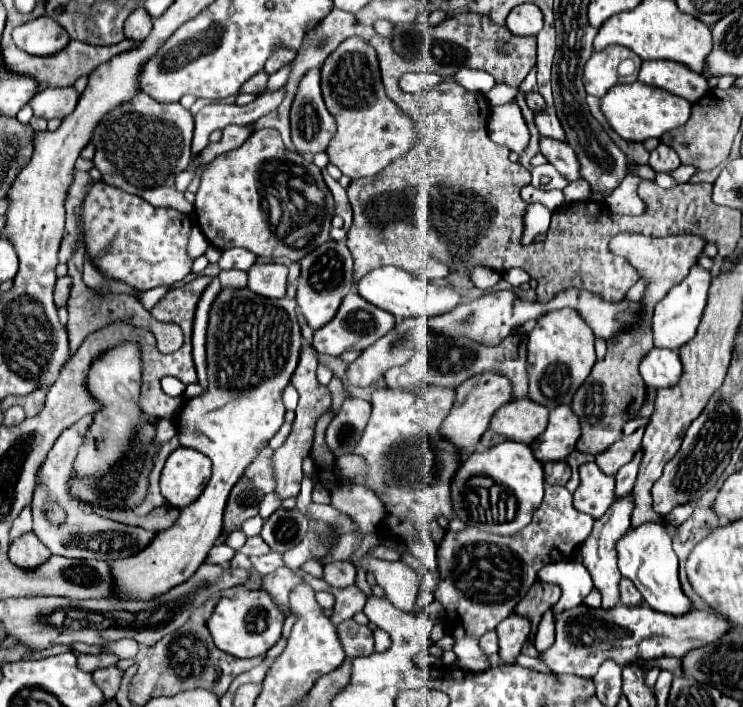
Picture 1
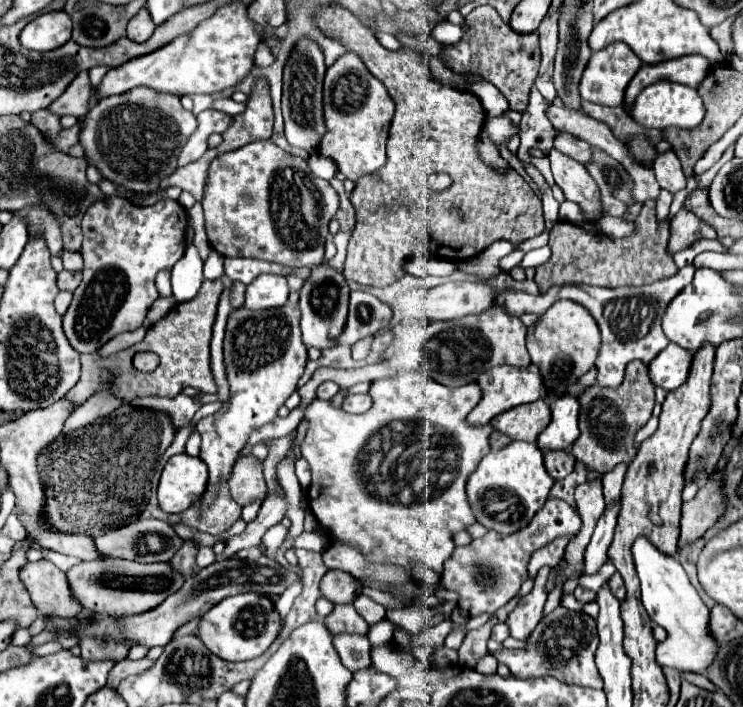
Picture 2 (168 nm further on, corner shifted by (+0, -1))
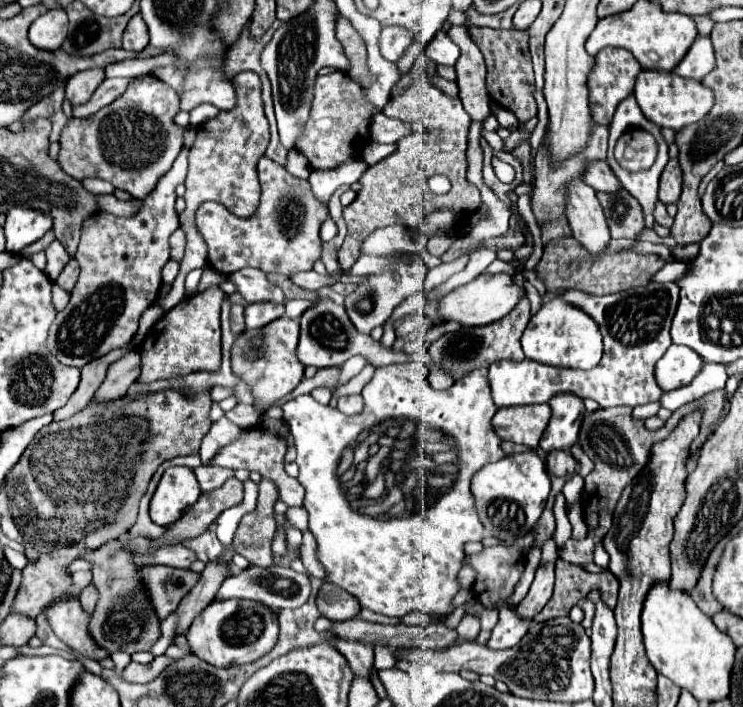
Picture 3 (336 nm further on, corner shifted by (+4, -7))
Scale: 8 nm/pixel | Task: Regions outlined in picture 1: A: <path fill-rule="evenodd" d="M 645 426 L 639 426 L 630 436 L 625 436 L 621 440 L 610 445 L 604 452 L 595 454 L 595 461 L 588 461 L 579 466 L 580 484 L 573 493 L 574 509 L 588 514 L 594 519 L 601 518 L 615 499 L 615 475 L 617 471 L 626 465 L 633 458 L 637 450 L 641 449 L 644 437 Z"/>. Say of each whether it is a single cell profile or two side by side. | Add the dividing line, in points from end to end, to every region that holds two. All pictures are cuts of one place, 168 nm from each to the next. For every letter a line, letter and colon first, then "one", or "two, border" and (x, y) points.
A: two, border (595, 460), (595, 463), (604, 473), (614, 475)

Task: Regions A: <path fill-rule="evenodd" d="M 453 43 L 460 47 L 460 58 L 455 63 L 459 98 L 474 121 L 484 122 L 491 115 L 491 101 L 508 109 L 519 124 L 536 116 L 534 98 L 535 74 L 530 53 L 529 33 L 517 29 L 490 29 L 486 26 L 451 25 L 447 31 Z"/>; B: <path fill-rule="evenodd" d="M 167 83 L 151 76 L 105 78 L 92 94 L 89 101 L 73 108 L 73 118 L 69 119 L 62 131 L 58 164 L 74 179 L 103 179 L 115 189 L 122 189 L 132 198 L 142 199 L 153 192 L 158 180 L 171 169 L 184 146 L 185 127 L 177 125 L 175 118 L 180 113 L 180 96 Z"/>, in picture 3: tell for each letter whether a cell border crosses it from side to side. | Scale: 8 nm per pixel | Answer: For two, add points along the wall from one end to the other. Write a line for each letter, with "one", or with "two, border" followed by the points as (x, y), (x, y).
A: two, border (468, 27), (471, 40), (479, 49), (484, 59), (486, 69), (485, 89), (491, 100)
B: two, border (141, 77), (137, 78), (114, 100), (92, 114), (83, 118), (73, 117)

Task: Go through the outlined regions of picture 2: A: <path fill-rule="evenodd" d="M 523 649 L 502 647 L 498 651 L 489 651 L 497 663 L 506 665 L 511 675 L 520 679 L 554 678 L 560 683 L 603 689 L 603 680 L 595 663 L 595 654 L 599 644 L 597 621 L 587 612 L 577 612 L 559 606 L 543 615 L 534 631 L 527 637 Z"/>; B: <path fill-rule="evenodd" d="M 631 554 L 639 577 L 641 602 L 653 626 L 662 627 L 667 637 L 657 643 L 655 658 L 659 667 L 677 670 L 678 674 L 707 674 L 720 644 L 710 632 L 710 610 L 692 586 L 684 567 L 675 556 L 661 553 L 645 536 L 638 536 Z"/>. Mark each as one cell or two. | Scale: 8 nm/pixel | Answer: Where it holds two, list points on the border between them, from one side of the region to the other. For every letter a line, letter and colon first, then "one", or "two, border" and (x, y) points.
A: one
B: one

